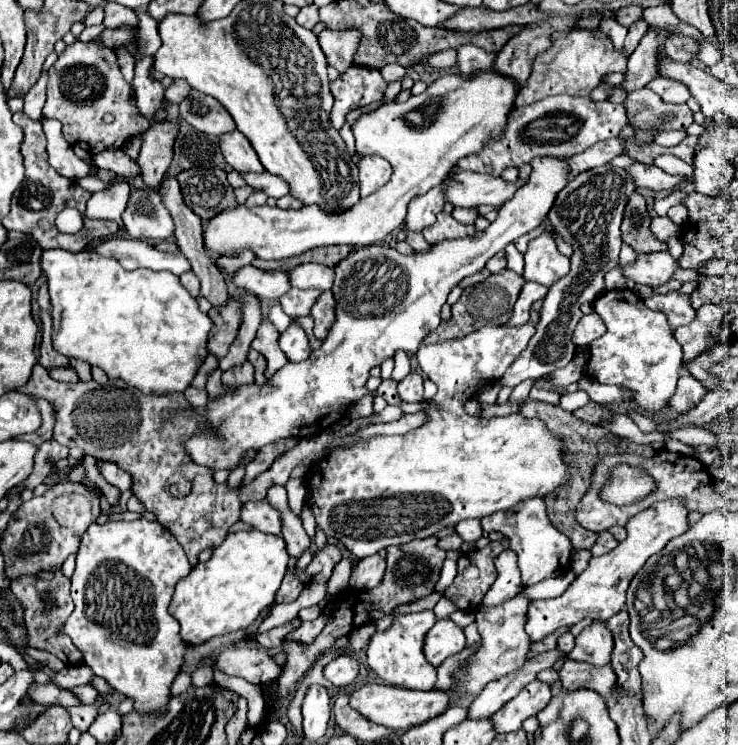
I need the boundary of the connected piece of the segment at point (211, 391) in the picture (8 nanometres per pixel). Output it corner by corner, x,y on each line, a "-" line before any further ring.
221,368
213,370
209,376
207,376
207,394
211,398
217,398
219,394
223,394
223,384
221,384

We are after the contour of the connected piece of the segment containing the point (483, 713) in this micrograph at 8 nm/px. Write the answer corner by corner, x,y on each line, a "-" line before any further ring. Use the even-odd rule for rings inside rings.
549,650
543,652
531,660
527,660
521,668
517,668
515,672
491,682
491,686
485,686
483,692
471,702
467,718
489,718
491,714
495,714
501,706
505,706
505,702
513,700
525,684
529,684
531,680
535,680
535,674
551,668
555,664
557,658
561,658
563,654
559,650

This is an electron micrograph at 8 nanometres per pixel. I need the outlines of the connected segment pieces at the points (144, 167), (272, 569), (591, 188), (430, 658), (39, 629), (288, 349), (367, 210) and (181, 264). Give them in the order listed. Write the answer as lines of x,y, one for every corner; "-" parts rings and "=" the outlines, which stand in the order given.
163,122
159,126
151,126
143,134
143,146
135,162
141,168
141,178
145,186
151,190
157,190
165,170
169,170
177,130
177,122
=
259,530
227,534
207,562
199,562
191,574
179,580
171,614
181,624
181,638
187,644
203,644
213,636
229,634
251,626
257,616
275,602
289,562
285,540
=
609,164
599,166
595,170
587,170
573,178
555,198
553,208
549,210
549,222
553,230
563,234
563,240
569,242
575,250
571,256
571,272
567,278
561,278
551,286
547,298
543,300
541,320
537,324
537,332
531,338
527,350
507,368
501,386
515,388
519,382
527,378
541,378
545,374
555,372
557,368
567,366
575,354
575,344
571,342
571,334
579,322
581,304
595,302
595,298
605,290
603,276
619,266
619,248
621,248
621,218
627,204
627,198
633,194
635,184
631,176
623,168
613,168
=
437,620
425,636
425,658
433,666
439,666
447,656
453,656
465,648
463,630
451,620
=
61,568
57,570
41,570
37,574
25,574
11,582
9,590
23,606
23,618
29,632
29,644
39,650
47,650
55,654
61,662
67,666
79,666
83,664
83,654
73,646
73,642
67,636
57,636
57,628
67,620
67,616
73,612
73,600
69,596
69,578
63,576
=
295,322
289,326
287,332
281,334
279,338
279,346
285,352
285,356
291,362
303,362
309,358
311,348
309,348
309,340
307,334
301,330
301,326
297,326
=
495,72
477,74
475,78
447,74
433,82
423,94
411,96
407,102
391,102
365,112
351,126
355,150
361,156
383,156
393,166
391,180
385,188
363,198
353,210
343,214
325,214
319,206
303,206
299,210
281,210
267,204
255,208
227,208
205,220
203,246
219,256
239,254
249,248
261,260
283,260
317,246
379,244
405,222
411,198
437,186
459,158
479,152
483,142
503,134
515,96
515,82
=
113,236
113,238
101,240
95,246
89,246
89,250
101,256
115,256
127,270
137,270
143,266
151,270
167,270
181,276
191,268
187,258
183,258
181,254
161,252
151,242
143,242
135,238

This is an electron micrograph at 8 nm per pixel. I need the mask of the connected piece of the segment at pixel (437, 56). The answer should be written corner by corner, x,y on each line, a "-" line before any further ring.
455,49
444,50
432,54
427,58
427,63
433,67
443,69
449,68
456,64
457,52

